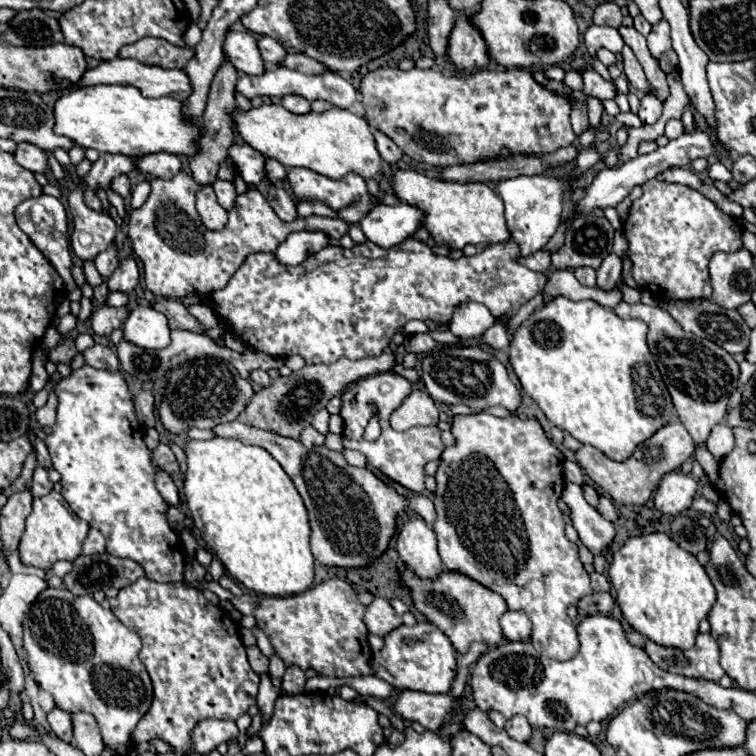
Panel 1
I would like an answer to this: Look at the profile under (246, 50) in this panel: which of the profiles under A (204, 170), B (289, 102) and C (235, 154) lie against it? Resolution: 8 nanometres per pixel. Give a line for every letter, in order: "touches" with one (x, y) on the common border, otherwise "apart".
A: touches (233, 65)
B: apart
C: apart

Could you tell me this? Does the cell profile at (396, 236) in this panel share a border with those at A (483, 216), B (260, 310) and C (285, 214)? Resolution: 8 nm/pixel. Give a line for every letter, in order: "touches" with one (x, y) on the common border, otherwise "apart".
A: touches (419, 208)
B: touches (388, 247)
C: apart

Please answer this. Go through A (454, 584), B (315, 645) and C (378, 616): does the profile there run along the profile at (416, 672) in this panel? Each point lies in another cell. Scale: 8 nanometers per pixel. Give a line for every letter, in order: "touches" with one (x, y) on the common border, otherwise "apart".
A: touches (444, 635)
B: touches (371, 665)
C: touches (392, 630)

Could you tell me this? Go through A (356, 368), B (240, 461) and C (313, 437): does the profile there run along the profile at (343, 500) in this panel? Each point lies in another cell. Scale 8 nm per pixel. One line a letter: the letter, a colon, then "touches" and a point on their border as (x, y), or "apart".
A: touches (266, 429)
B: touches (288, 477)
C: touches (308, 447)

